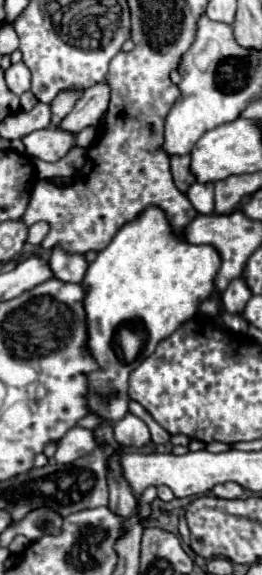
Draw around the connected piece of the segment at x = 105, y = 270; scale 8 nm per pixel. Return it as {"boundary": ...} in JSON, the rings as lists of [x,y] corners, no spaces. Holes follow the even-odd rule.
{"boundary":[[[146,207],[140,215],[136,215],[132,221],[128,221],[126,225],[122,225],[122,229],[114,235],[112,243],[98,253],[98,257],[94,259],[94,263],[90,263],[86,275],[84,275],[84,285],[86,285],[86,321],[88,321],[88,349],[94,355],[98,369],[94,373],[90,373],[88,377],[88,407],[90,413],[98,413],[106,419],[104,425],[94,429],[96,439],[98,437],[106,437],[106,441],[114,439],[112,433],[112,425],[114,421],[122,419],[128,413],[128,375],[134,367],[138,367],[142,363],[142,359],[146,359],[150,353],[154,353],[158,341],[162,341],[162,337],[168,337],[170,333],[174,333],[174,329],[178,329],[178,325],[182,325],[184,321],[188,321],[190,317],[196,315],[200,303],[204,299],[208,299],[214,293],[214,279],[218,275],[220,269],[220,253],[212,247],[212,245],[192,245],[186,243],[182,235],[176,235],[166,213],[160,207]],[[132,325],[140,325],[136,329],[144,331],[144,343],[142,349],[138,353],[138,357],[132,363],[126,363],[120,343],[118,343],[118,333],[124,327],[132,327]]]}

